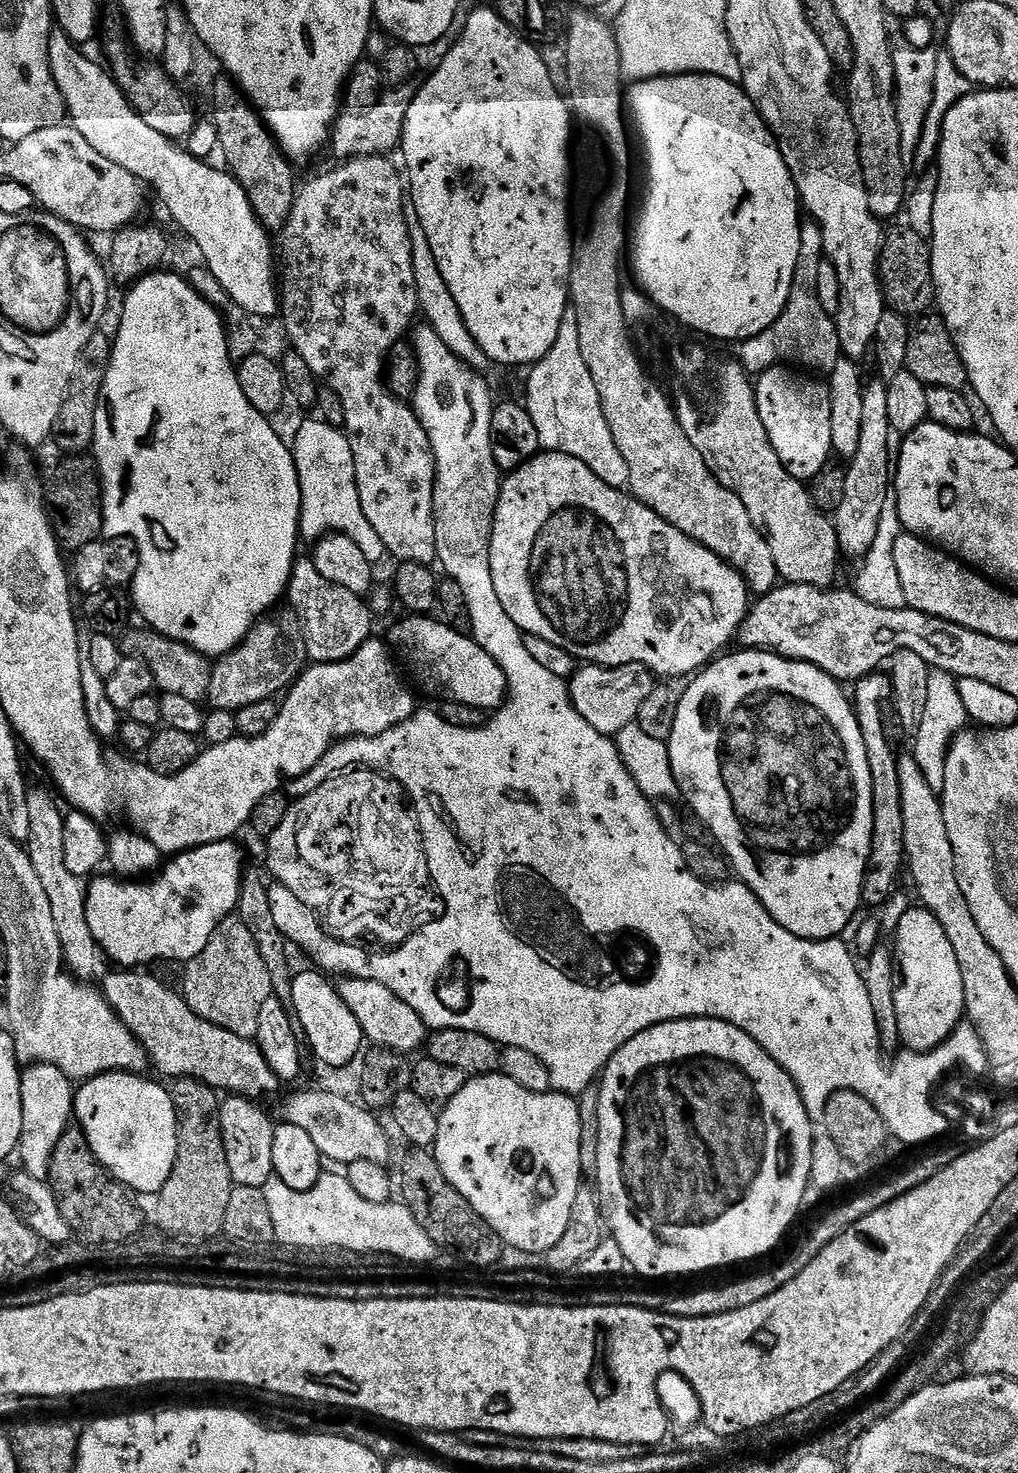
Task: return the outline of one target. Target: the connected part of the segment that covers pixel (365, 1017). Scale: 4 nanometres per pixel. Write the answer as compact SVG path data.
M344 978L336 984L336 992L350 1006L354 1018L358 1018L358 1026L362 1026L364 1039L369 1045L377 1048L387 1048L390 1051L411 1054L425 1047L430 1035L430 1029L413 1008L402 1002L393 990L380 985L373 980L357 980Z

